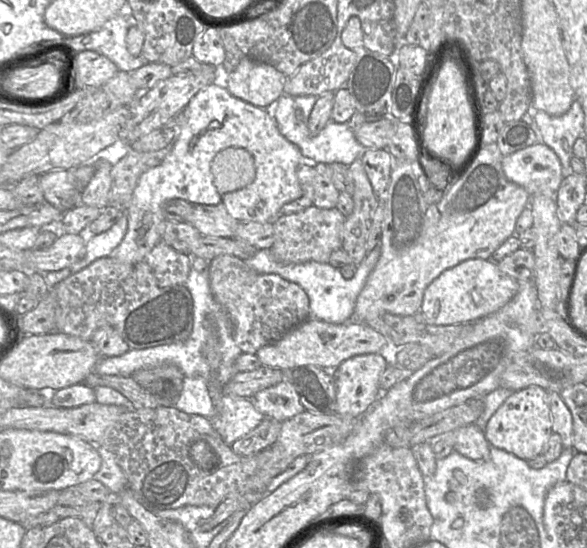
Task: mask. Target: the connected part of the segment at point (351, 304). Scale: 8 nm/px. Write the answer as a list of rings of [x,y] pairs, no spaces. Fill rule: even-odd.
[[[381,241],[376,247],[374,247],[372,251],[368,252],[363,261],[356,266],[356,273],[350,279],[345,279],[342,276],[340,270],[338,268],[331,266],[329,263],[319,263],[315,261],[310,261],[301,264],[279,263],[274,260],[269,249],[259,249],[253,256],[251,256],[245,261],[253,271],[259,274],[277,274],[281,276],[283,279],[301,286],[309,297],[310,313],[312,318],[332,324],[343,324],[345,322],[350,321],[353,318],[357,297],[364,288],[369,275],[376,266],[380,254],[381,254]]]

